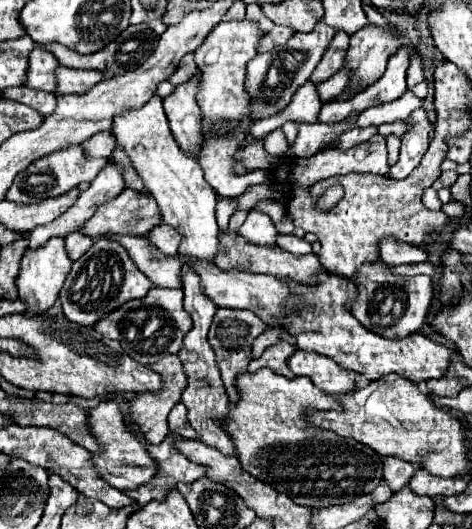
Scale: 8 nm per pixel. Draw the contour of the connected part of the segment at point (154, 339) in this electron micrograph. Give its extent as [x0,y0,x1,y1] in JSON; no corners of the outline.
[91,286,191,366]

